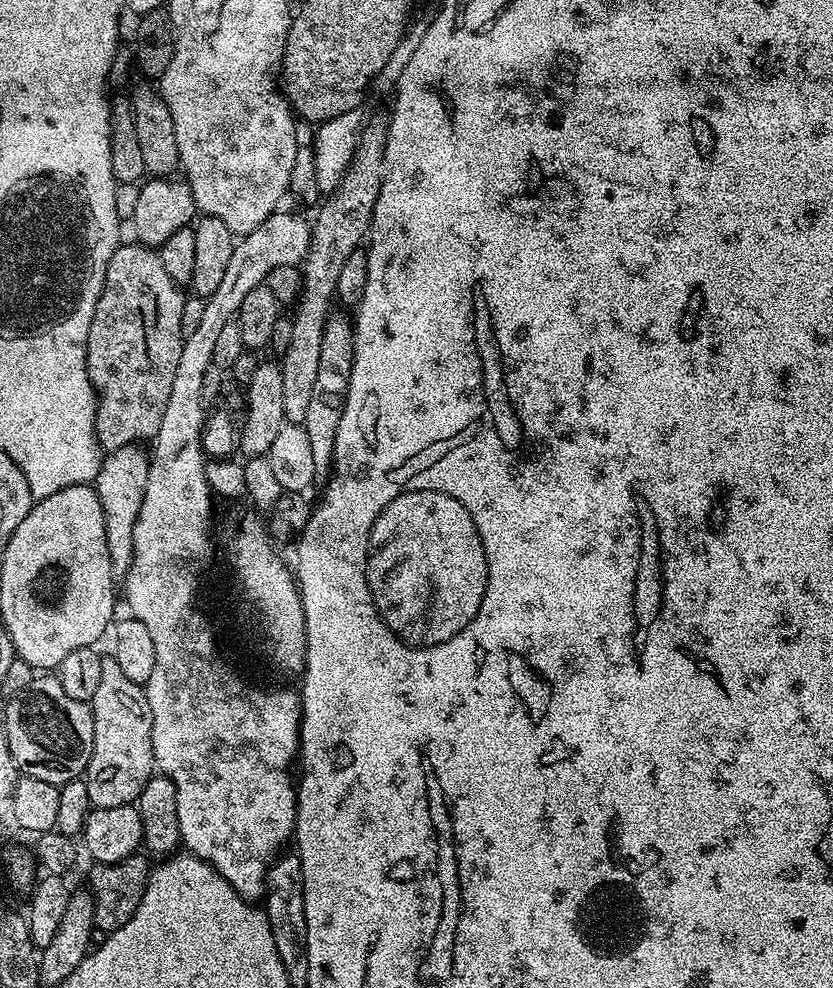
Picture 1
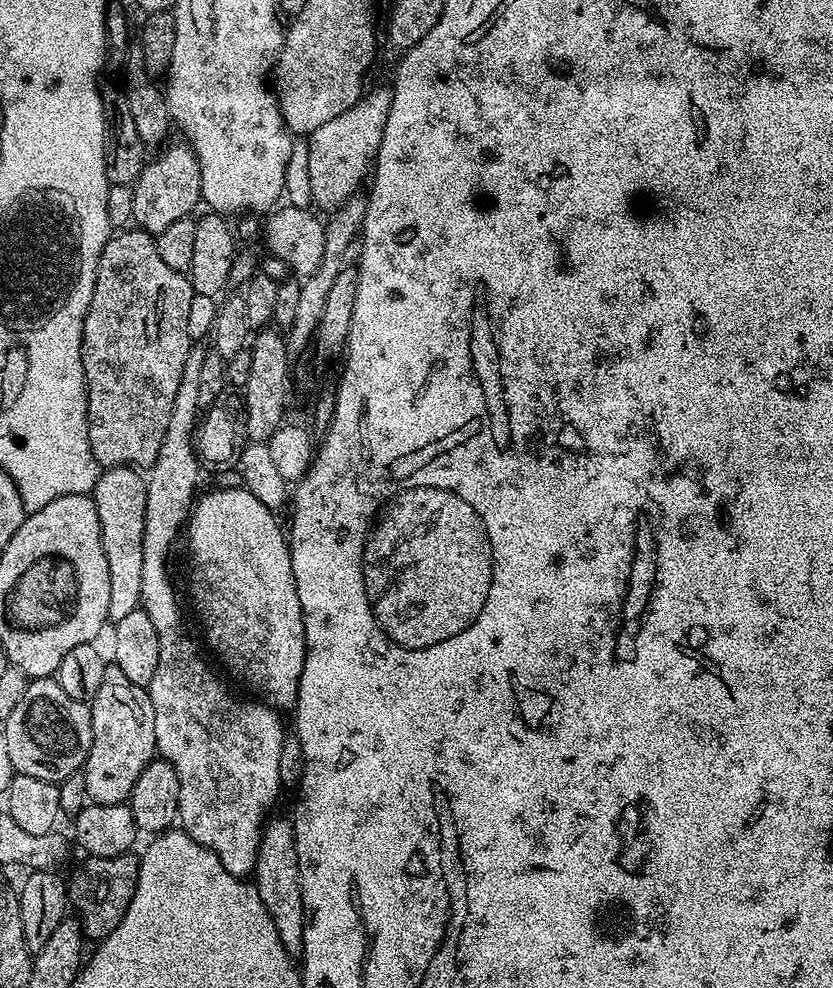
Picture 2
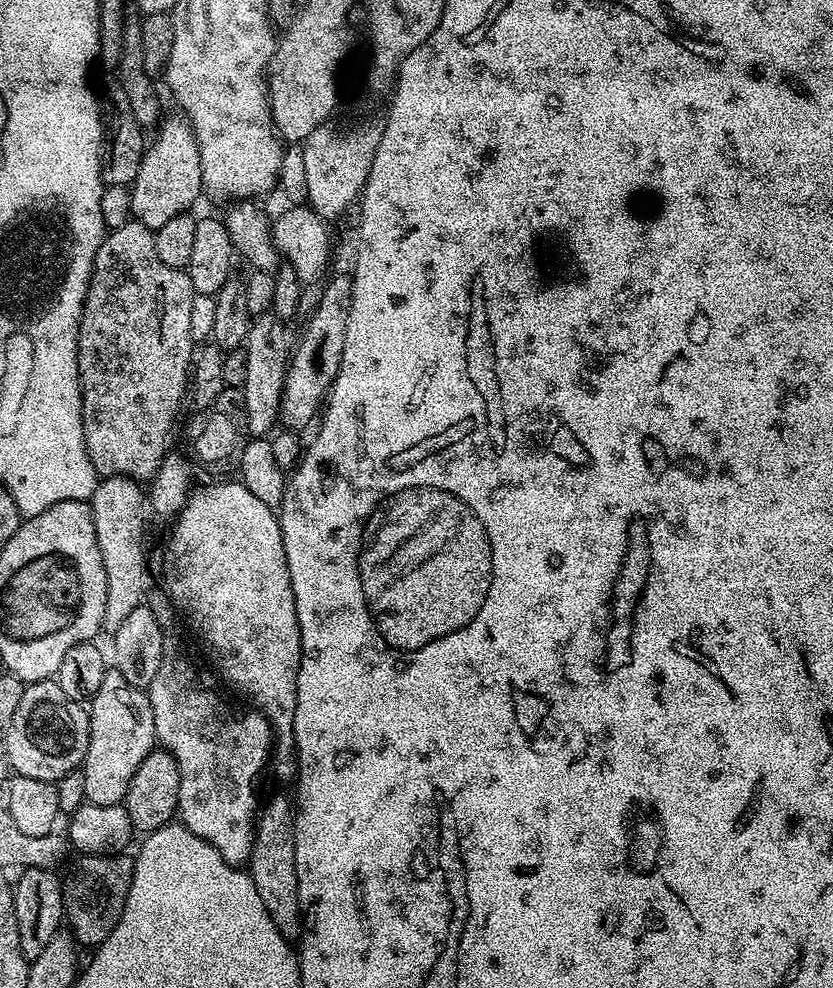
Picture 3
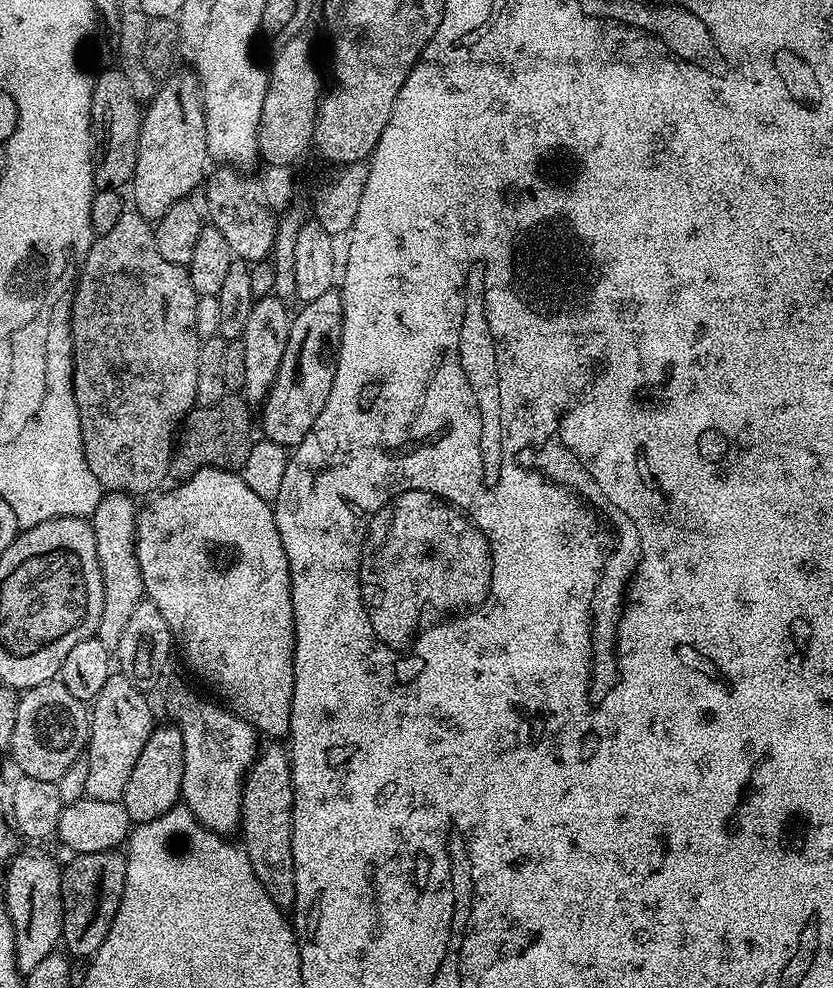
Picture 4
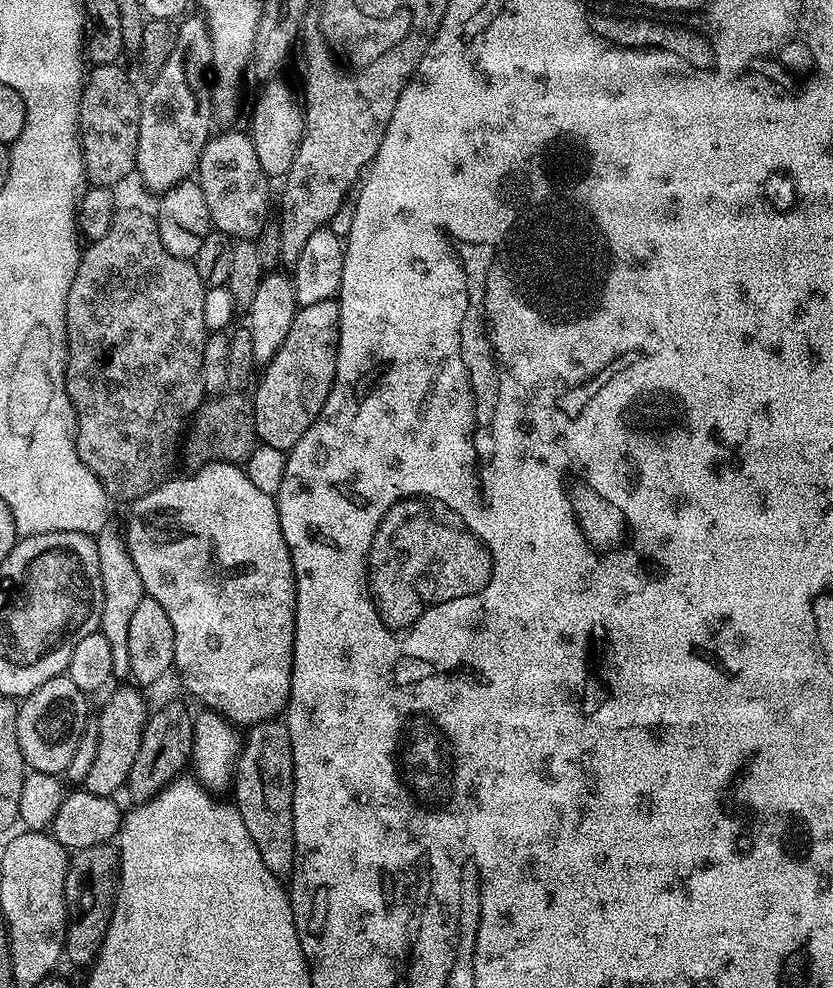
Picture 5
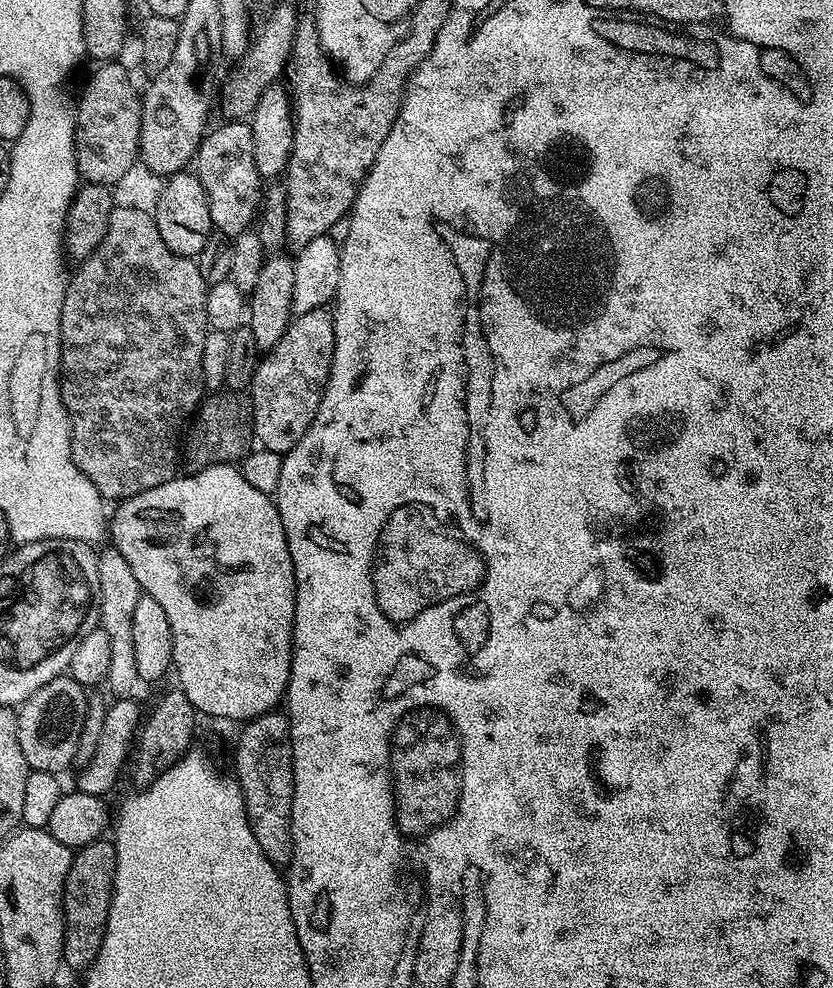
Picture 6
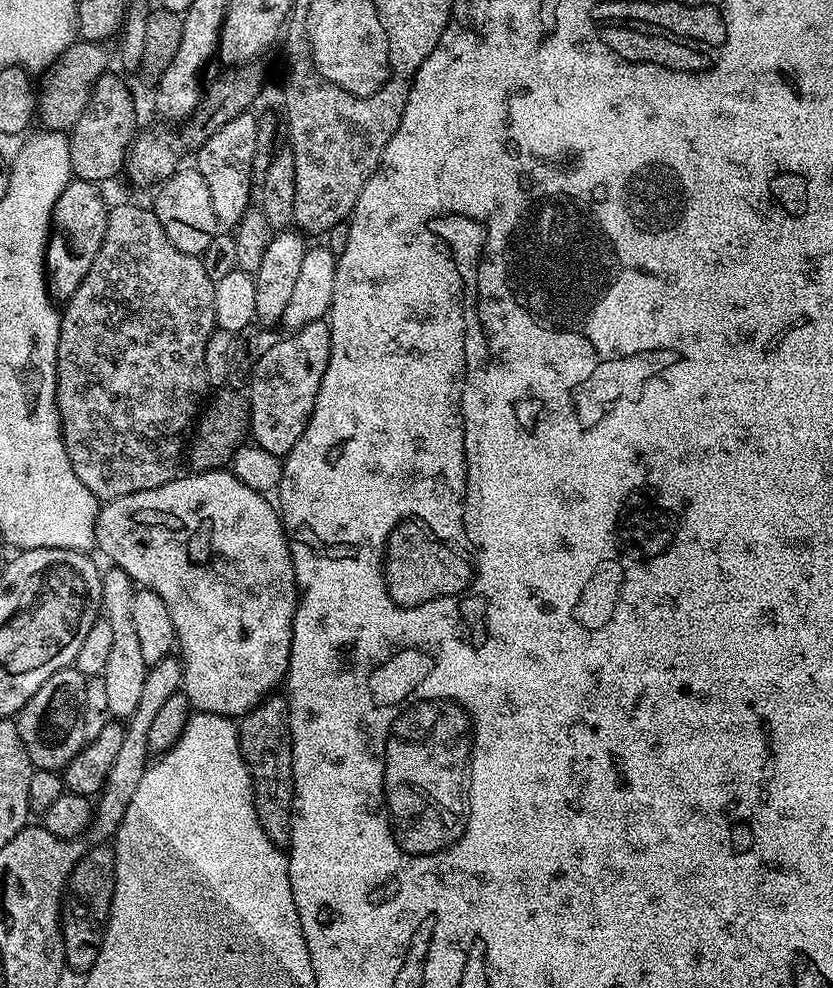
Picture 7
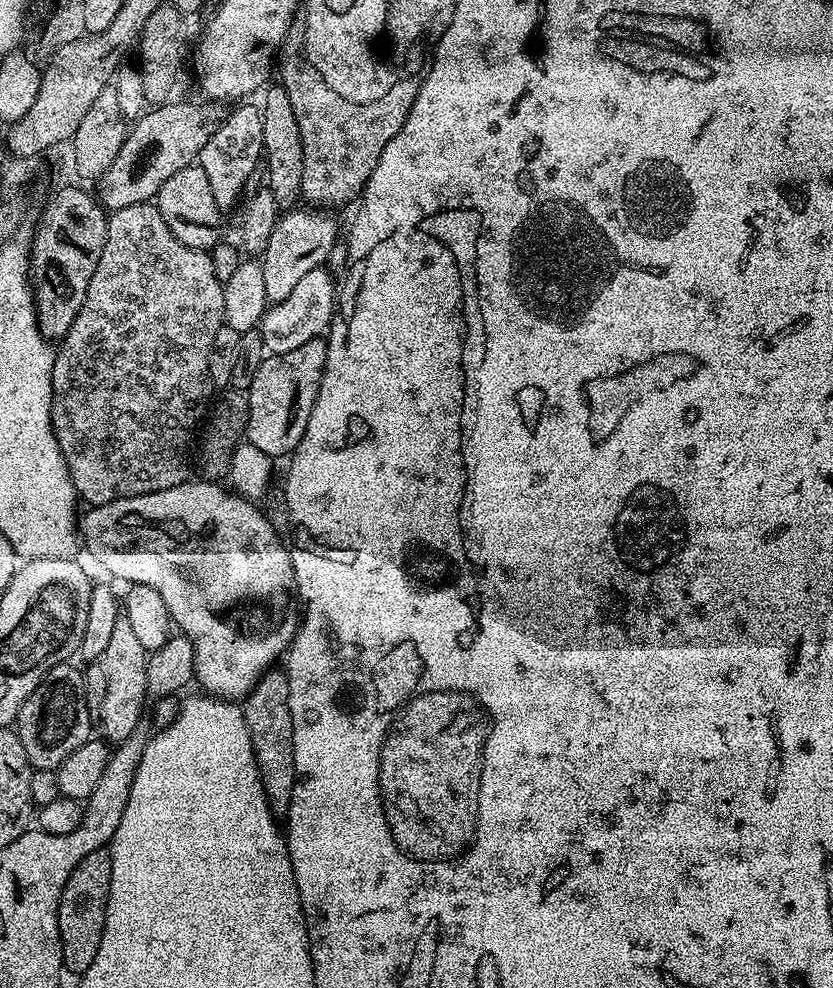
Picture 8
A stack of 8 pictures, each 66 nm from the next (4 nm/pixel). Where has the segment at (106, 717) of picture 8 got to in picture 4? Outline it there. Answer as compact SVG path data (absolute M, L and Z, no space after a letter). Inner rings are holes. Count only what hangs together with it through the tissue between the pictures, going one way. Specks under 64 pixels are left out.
M105 491L101 495L94 514L90 517L90 523L94 530L94 546L98 550L98 566L102 570L102 618L98 618L95 639L102 642L110 650L115 650L122 633L125 630L128 619L140 603L146 599L144 579L142 578L142 566L138 566L138 554L136 553L136 518L138 504L133 497L126 492Z

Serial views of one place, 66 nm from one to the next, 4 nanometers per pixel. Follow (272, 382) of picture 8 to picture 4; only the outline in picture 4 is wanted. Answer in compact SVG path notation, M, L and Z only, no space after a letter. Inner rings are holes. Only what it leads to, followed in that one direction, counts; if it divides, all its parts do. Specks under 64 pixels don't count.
M333 290L318 294L318 298L307 301L300 313L292 316L290 334L286 342L286 354L282 354L282 366L270 386L258 424L264 427L263 435L291 450L310 434L326 398L330 398L330 386L334 386L336 354L340 350L340 331L344 321L344 297Z

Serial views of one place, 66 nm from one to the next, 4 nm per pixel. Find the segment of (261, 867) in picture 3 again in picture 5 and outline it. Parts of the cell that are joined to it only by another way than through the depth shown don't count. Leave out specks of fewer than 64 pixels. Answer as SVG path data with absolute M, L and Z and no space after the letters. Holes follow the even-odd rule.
M279 719L267 720L261 724L253 724L247 729L242 740L240 757L236 759L234 773L234 789L236 801L234 807L239 812L242 822L246 822L246 830L250 830L250 838L254 838L254 846L258 846L258 854L262 854L262 862L266 862L266 870L277 878L291 877L296 866L296 843L294 842L294 754L288 733L287 723Z

